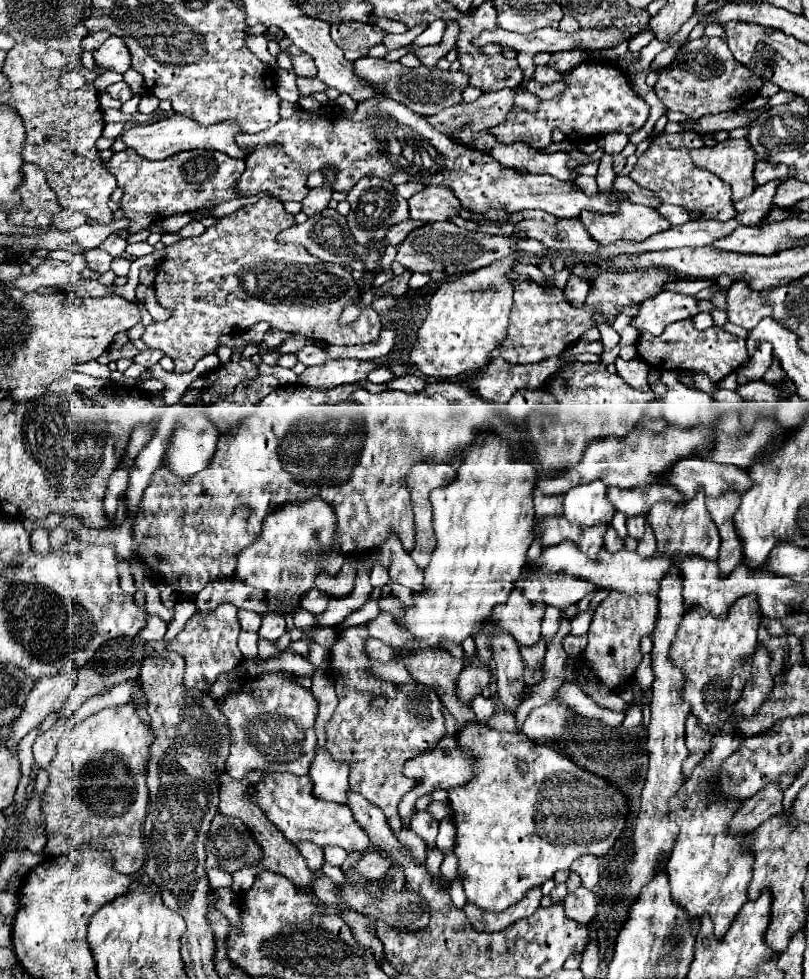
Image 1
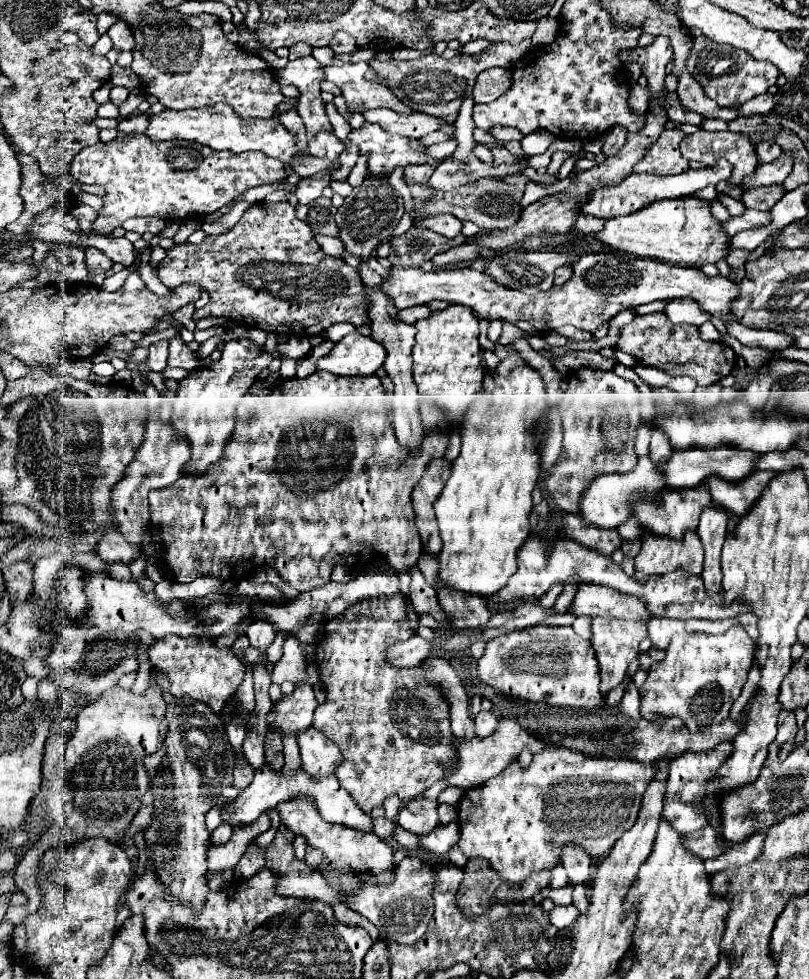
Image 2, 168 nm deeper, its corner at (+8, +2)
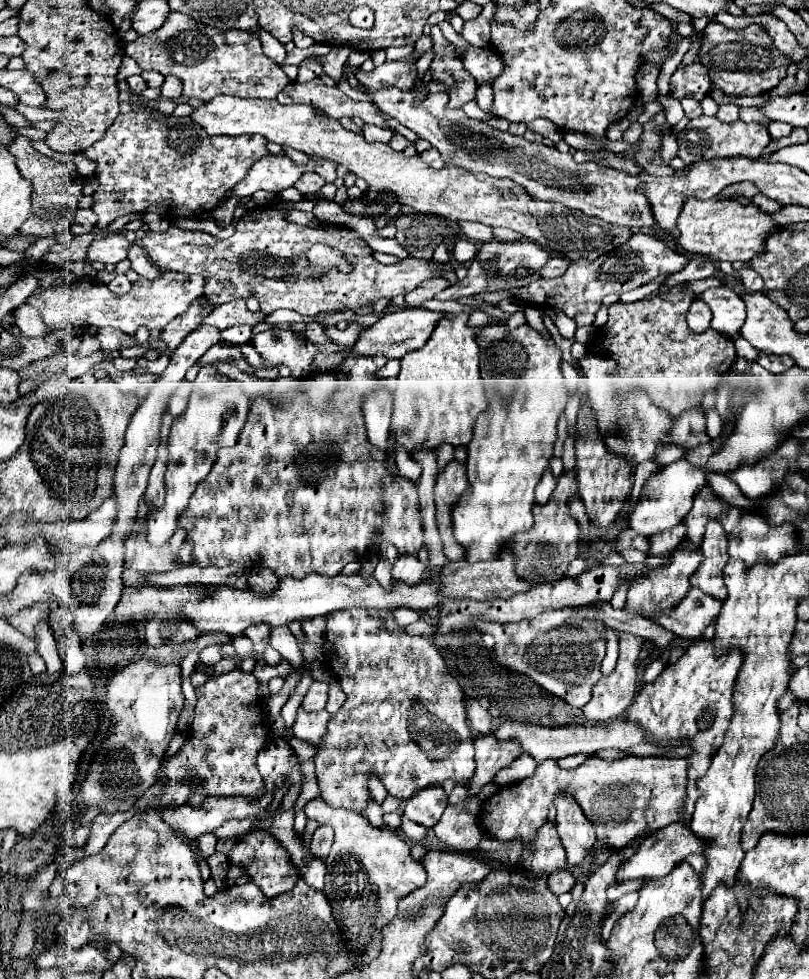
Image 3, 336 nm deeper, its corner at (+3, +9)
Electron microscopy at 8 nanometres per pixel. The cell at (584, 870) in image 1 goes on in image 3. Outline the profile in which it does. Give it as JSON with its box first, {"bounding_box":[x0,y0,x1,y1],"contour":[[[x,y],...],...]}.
{"bounding_box":[555,795,597,867],"contour":[[[559,795],[555,807],[557,807],[557,833],[567,851],[567,861],[571,867],[581,867],[595,847],[597,841],[595,829],[585,819],[583,811],[573,799],[565,799],[563,795]]]}

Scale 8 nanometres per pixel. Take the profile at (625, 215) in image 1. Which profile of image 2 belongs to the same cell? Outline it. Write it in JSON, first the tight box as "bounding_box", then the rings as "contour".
{"bounding_box":[596,196,730,268],"contour":[[[682,196],[674,200],[660,200],[646,206],[640,212],[612,218],[596,234],[610,248],[630,252],[640,258],[656,258],[676,266],[700,268],[704,264],[716,264],[728,256],[730,236],[710,212],[710,202],[696,196]]]}

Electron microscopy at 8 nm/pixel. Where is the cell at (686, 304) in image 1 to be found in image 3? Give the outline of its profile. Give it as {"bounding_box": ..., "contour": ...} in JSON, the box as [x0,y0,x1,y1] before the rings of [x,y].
{"bounding_box":[695,287,745,337],"contour":[[[711,287],[701,295],[695,295],[695,299],[703,301],[711,309],[711,329],[729,337],[739,333],[745,321],[745,305],[731,287]]]}

